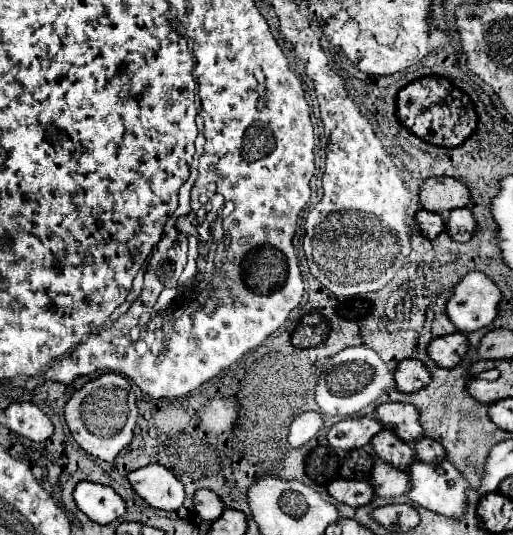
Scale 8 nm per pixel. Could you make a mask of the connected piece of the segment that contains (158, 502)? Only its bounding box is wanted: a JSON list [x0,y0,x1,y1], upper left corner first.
[128,464,186,512]

